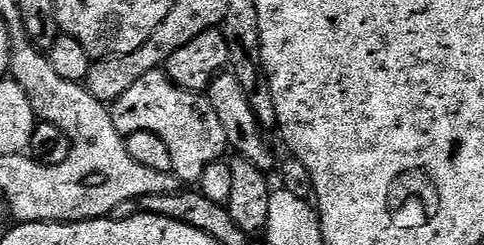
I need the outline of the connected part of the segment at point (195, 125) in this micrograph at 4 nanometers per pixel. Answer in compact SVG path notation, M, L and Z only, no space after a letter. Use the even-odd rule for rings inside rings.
M163 70L146 73L142 81L130 85L130 89L111 104L110 110L118 134L127 137L145 131L166 141L172 162L171 174L181 184L199 184L202 173L206 173L206 165L221 162L225 158L224 151L229 150L226 131L222 129L222 121L218 121L218 113L214 113L210 101L203 94L175 87L169 83Z

